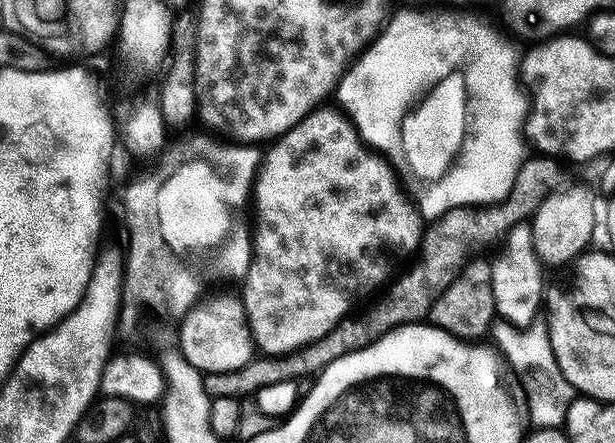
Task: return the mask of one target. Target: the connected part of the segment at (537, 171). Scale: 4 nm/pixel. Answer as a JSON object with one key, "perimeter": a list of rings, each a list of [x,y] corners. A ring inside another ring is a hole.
{"perimeter":[[[540,154],[534,157],[528,157],[521,164],[505,200],[488,206],[452,208],[432,221],[421,234],[419,249],[421,261],[410,272],[402,271],[384,289],[385,297],[375,301],[362,316],[354,315],[352,318],[341,320],[334,328],[327,330],[323,338],[294,352],[288,352],[282,356],[261,354],[249,360],[247,366],[239,366],[239,370],[208,373],[205,376],[205,389],[209,397],[246,398],[245,396],[249,396],[253,398],[261,388],[273,390],[276,389],[276,384],[285,384],[288,380],[301,380],[304,376],[316,377],[317,373],[322,372],[327,365],[335,362],[335,358],[343,358],[355,350],[363,350],[371,346],[376,340],[386,336],[392,328],[424,321],[428,317],[431,306],[443,295],[447,286],[455,282],[461,267],[468,259],[467,252],[476,244],[494,243],[493,245],[496,245],[510,228],[532,218],[542,201],[558,187],[560,163],[554,157]]]}

